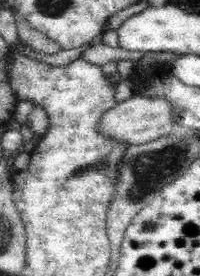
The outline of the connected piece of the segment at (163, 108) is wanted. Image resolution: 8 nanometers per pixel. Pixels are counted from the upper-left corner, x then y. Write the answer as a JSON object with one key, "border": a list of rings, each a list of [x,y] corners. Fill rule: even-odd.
{"border":[[[132,96],[131,99],[116,104],[111,111],[100,115],[95,128],[103,138],[112,138],[116,142],[132,146],[167,137],[172,134],[174,125],[175,121],[171,119],[171,107],[164,99]]]}

